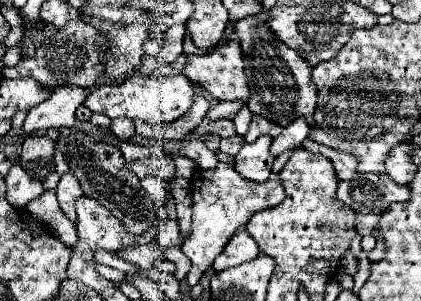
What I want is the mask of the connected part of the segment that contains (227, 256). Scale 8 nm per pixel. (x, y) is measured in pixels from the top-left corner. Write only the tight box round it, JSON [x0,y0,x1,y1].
[211,231,259,273]

